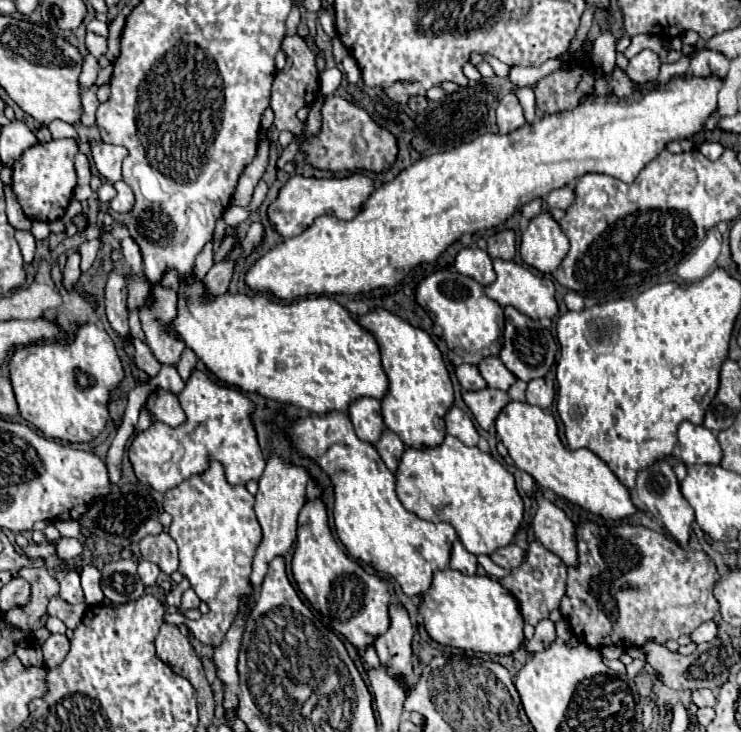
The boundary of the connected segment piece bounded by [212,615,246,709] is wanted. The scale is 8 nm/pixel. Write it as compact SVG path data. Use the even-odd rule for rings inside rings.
M238 615L236 623L228 631L224 643L214 649L214 665L216 665L216 675L224 685L224 707L226 709L236 709L238 707L238 649L240 649L240 639L242 639L242 629L244 629L244 615Z

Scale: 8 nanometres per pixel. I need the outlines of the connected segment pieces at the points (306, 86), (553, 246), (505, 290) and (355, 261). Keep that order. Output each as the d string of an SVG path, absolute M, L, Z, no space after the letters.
M300 35L294 37L284 37L282 41L282 49L288 57L292 57L292 65L290 69L282 71L276 75L274 83L272 83L272 95L270 95L270 107L274 111L274 125L278 127L278 131L286 129L292 135L302 135L304 133L304 123L298 121L296 113L298 109L306 107L308 103L314 103L314 97L318 95L318 69L316 69L316 55L314 51L310 51L310 47L306 45L306 41Z
M540 213L538 217L534 217L528 229L522 233L520 257L526 265L538 269L540 273L556 271L566 253L568 237L548 213Z
M496 259L494 261L494 271L496 271L496 281L492 285L486 287L486 295L490 299L494 299L500 307L506 307L506 305L512 305L514 309L518 309L520 313L532 317L532 319L552 319L556 313L558 313L558 303L554 299L554 283L552 279L546 279L546 277L538 277L536 273L532 273L528 267L522 267L514 261L502 261L502 259Z
M688 75L686 79L674 79L670 85L666 87L658 87L658 89L650 89L650 91L638 91L634 89L632 91L632 97L628 99L620 99L616 95L608 97L586 97L576 109L572 111L564 111L564 113L554 113L554 115L544 115L540 121L534 121L534 125L524 125L520 129L516 129L514 133L510 135L500 135L500 133L486 133L486 135L480 135L476 137L474 141L470 143L464 143L456 149L450 149L450 151L444 151L444 153L436 153L436 155L430 155L430 157L424 157L420 161L416 161L414 165L410 165L408 169L404 169L394 181L390 183L384 183L380 189L372 191L370 197L364 201L364 205L358 209L358 215L352 219L352 221L340 221L332 215L324 215L324 217L318 217L308 229L304 229L300 235L296 237L290 237L282 243L278 243L274 249L266 251L260 259L256 259L252 263L252 267L246 271L246 285L256 291L256 293L272 293L276 295L278 299L296 299L296 297L304 297L304 295L338 295L338 293L366 293L366 291L372 291L372 289L378 289L378 287L392 287L396 285L398 281L402 281L404 277L418 265L422 263L434 263L440 253L446 251L448 245L452 245L454 241L460 239L462 233L476 233L476 231L482 231L482 229L490 229L490 227L496 227L500 223L504 223L508 217L512 217L512 213L522 207L524 203L536 199L536 197L546 197L550 191L554 189L560 189L572 181L576 181L578 177L582 177L584 173L606 173L606 175L612 175L624 183L632 183L636 179L636 175L642 171L642 167L646 163L650 163L662 149L668 141L676 141L676 139L688 139L692 137L694 133L698 133L704 125L704 121L708 119L708 115L714 113L716 109L716 95L722 87L722 79L716 79L716 77L694 77L694 75Z

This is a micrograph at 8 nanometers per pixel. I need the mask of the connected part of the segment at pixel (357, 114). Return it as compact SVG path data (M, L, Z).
M332 95L320 109L322 113L322 127L318 135L308 139L308 145L300 145L304 153L304 161L320 171L374 171L382 173L388 171L396 157L398 157L398 141L396 137L380 127L366 109L352 105L340 95Z

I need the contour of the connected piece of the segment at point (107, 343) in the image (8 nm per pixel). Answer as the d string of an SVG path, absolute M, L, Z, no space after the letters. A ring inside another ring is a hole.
M80 325L76 339L70 343L34 343L30 347L16 349L10 359L10 381L20 407L20 415L40 429L46 437L84 443L98 437L108 421L108 401L110 391L124 379L124 369L116 353L112 337L96 325Z

